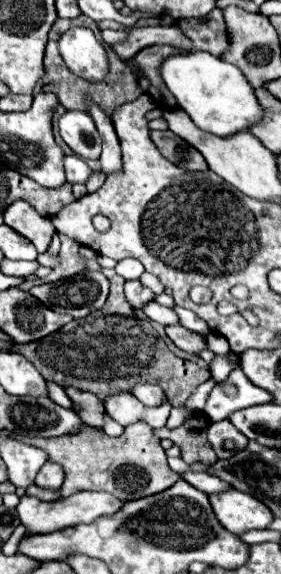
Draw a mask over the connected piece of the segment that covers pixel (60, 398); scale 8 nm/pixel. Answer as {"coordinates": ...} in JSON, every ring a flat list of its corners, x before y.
{"coordinates":[[46,379,46,383,48,383,48,397,50,397,54,403,58,403,58,405,62,405,62,407,66,407,66,409,74,409,74,407,76,407,76,405,72,403,72,399,66,395,64,387,60,387,58,383,52,383,50,379]]}

